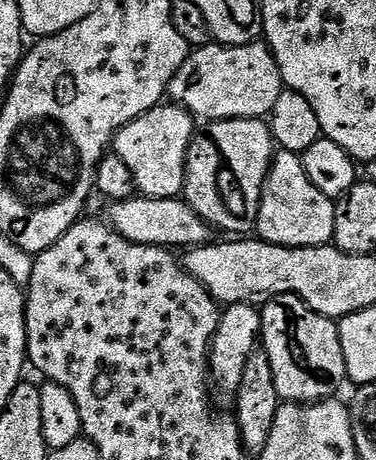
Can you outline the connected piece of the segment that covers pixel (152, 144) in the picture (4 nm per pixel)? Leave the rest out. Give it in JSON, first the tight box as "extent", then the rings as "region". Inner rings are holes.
{"extent":[112,106,196,199],"region":[[[166,106],[154,107],[148,113],[136,117],[136,121],[124,125],[124,129],[118,131],[118,136],[114,138],[112,144],[113,154],[118,155],[120,161],[128,165],[128,169],[132,169],[137,194],[144,195],[147,199],[176,199],[183,194],[186,186],[186,154],[191,141],[194,140],[196,119],[189,111],[185,111],[180,106]]]}

